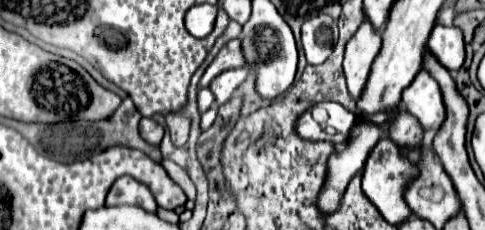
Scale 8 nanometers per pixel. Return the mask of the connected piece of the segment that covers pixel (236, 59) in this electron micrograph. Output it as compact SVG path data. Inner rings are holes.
M229 40L219 50L219 54L215 56L215 60L207 66L207 70L203 72L203 76L199 80L199 88L209 86L209 82L217 74L221 74L225 70L231 70L231 68L239 68L239 66L245 66L245 58L243 58L243 52L241 52L241 42L239 40Z

